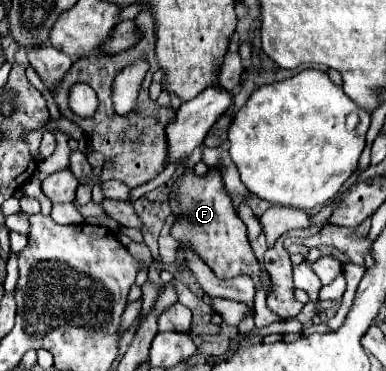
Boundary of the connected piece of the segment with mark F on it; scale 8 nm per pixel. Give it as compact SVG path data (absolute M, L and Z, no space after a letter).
M218 169L210 171L204 177L196 177L192 171L186 171L182 175L182 185L180 185L180 209L182 213L178 215L176 225L172 227L172 235L180 241L180 243L196 243L196 251L198 257L214 271L216 277L220 279L234 279L238 275L248 275L252 279L260 279L262 275L262 267L248 243L246 237L246 225L242 223L242 219L236 213L236 207L232 205L232 199L228 197L226 189L224 189L224 181L222 181L222 173Z

